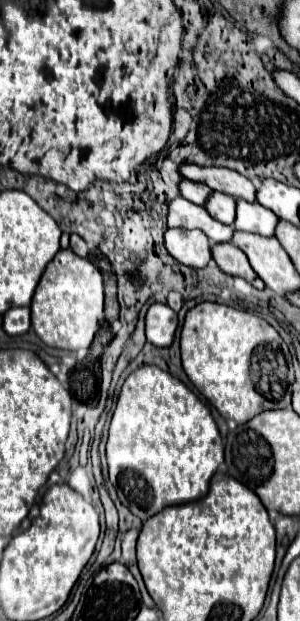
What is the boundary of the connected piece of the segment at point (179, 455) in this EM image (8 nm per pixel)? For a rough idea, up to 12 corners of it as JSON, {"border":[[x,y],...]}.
{"border":[[141,366],[109,426],[109,480],[143,522],[223,462],[209,408]]}

